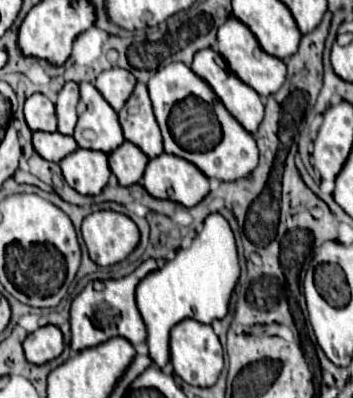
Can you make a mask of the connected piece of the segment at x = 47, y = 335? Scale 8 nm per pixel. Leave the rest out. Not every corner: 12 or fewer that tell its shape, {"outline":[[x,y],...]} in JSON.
{"outline":[[42,326],[24,340],[26,360],[44,364],[62,354],[58,326]]}

